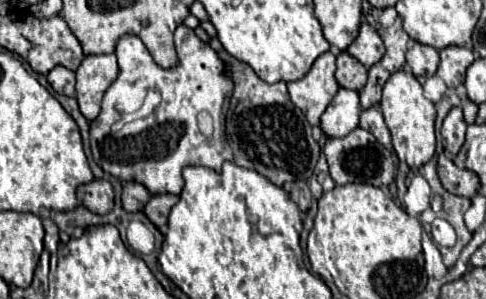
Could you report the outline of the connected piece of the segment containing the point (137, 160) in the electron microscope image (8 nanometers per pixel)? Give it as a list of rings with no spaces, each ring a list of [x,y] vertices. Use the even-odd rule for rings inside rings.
[[[179,25],[174,33],[174,44],[179,65],[173,69],[159,67],[145,49],[137,35],[123,35],[117,43],[115,55],[119,59],[119,77],[109,87],[103,99],[103,109],[95,121],[91,121],[91,153],[93,161],[113,177],[121,181],[137,181],[145,185],[153,195],[157,193],[181,193],[181,169],[185,165],[203,165],[219,171],[223,161],[233,159],[233,151],[226,143],[225,105],[231,99],[233,81],[223,77],[223,61],[217,53],[203,43],[193,29]],[[149,87],[161,89],[161,103],[151,117],[151,137],[111,137],[111,129],[117,123],[115,107],[129,105],[131,91],[137,91],[137,107],[143,103],[143,95]],[[207,111],[213,117],[215,133],[211,139],[201,135],[197,115]]]

